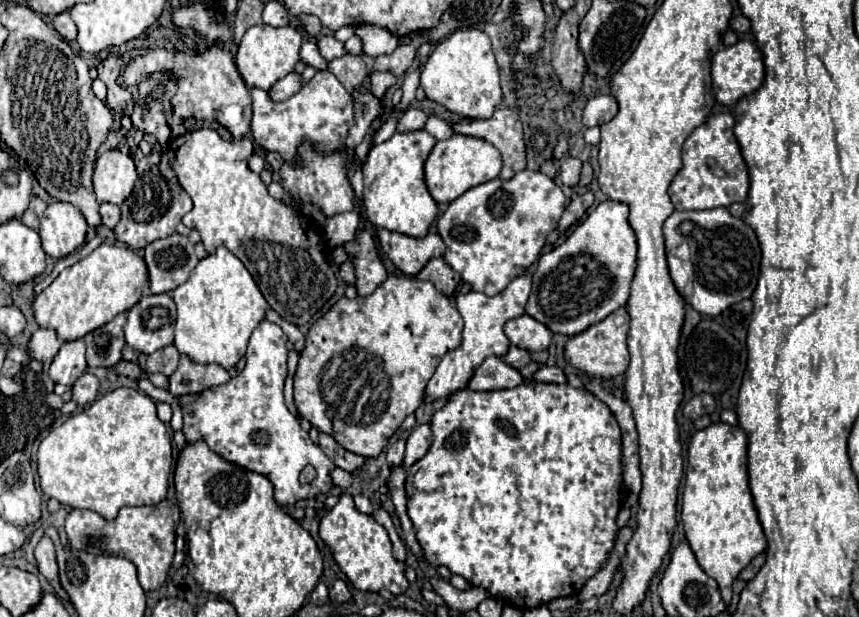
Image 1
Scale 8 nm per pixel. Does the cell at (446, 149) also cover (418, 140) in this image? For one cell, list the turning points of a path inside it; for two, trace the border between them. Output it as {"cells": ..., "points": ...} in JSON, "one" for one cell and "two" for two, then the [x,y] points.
{"cells":"two","points":[[438,141],[433,151],[429,154],[424,169],[427,188],[435,202],[441,207]]}

